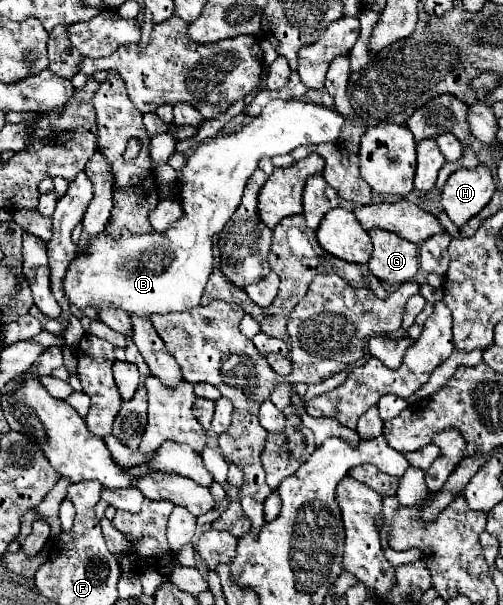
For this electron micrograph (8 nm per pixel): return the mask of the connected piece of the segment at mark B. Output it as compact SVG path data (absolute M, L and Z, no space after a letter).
M271 100L259 116L255 116L251 122L247 122L239 132L227 134L227 136L215 136L205 140L195 148L195 152L187 158L187 164L183 168L183 178L177 184L177 194L181 196L179 202L183 206L185 216L171 224L163 234L123 234L119 240L113 240L111 236L97 234L95 238L89 238L89 250L87 256L79 256L71 262L67 268L67 274L63 278L63 288L67 298L77 306L117 306L123 308L127 314L139 314L139 316L151 316L151 314L167 314L167 312L183 312L189 308L199 306L199 300L203 296L205 284L213 272L213 234L221 232L227 220L233 216L241 202L241 194L245 190L247 180L257 170L257 162L265 156L273 158L279 154L289 154L297 146L313 146L313 144L337 144L339 130L347 124L347 118L343 118L335 108L321 106L321 104L309 104L301 100Z

